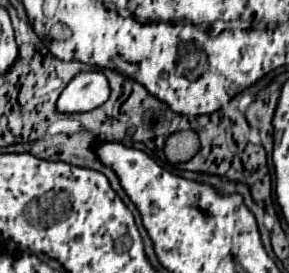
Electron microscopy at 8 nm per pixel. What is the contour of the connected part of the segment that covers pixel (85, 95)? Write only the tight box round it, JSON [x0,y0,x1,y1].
[56,72,110,114]

